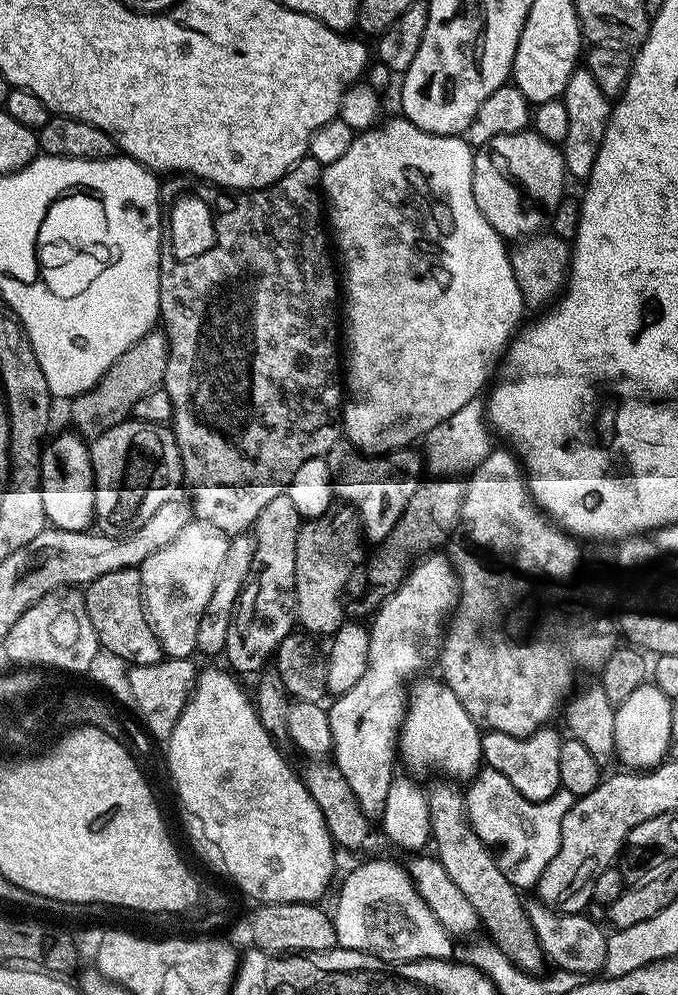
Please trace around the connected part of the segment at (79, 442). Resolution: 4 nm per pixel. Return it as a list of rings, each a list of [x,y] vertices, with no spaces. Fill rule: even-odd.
[[[71,435],[60,436],[57,440],[49,439],[44,448],[40,459],[42,503],[46,505],[46,514],[51,527],[87,532],[93,527],[96,518],[94,510],[96,486],[92,479],[92,454],[89,445],[79,435]]]

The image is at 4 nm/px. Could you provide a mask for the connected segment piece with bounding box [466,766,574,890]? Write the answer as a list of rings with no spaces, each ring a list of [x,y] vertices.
[[[487,766],[481,767],[466,788],[468,821],[472,823],[478,838],[482,838],[482,842],[494,850],[496,865],[517,890],[535,889],[542,872],[546,866],[550,866],[554,854],[558,854],[562,818],[566,818],[573,799],[570,793],[561,790],[549,800],[527,800],[518,794],[518,790],[514,790],[513,784],[503,774]]]

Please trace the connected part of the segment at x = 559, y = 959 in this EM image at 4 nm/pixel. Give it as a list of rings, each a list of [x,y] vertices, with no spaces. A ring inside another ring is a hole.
[[[539,902],[529,903],[527,910],[532,932],[538,938],[545,957],[551,963],[553,960],[556,968],[573,972],[582,978],[592,978],[603,973],[609,933],[603,932],[588,914],[556,912]]]

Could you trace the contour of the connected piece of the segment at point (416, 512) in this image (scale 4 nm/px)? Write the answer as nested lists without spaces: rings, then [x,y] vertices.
[[[455,475],[421,479],[418,490],[414,490],[410,502],[406,502],[406,510],[402,510],[402,518],[394,522],[394,530],[390,530],[388,537],[375,545],[373,552],[376,553],[373,556],[371,553],[367,561],[368,596],[373,600],[373,605],[379,606],[403,582],[404,575],[419,557],[443,549],[457,535],[464,486],[465,481]]]

